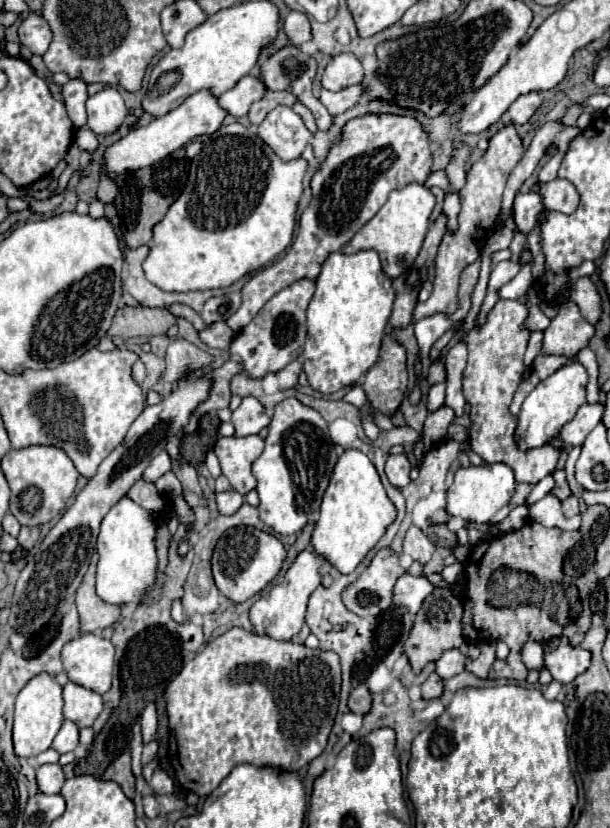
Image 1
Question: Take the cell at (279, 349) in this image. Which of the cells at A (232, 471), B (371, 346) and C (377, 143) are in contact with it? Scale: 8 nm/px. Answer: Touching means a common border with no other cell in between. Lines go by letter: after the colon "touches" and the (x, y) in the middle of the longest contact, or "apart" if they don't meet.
A: apart
B: touches (306, 318)
C: touches (272, 297)

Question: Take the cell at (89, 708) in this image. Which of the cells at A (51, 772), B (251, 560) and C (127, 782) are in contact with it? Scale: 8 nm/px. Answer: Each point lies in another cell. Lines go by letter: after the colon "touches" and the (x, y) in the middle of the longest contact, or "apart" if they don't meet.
A: apart
B: apart
C: apart

